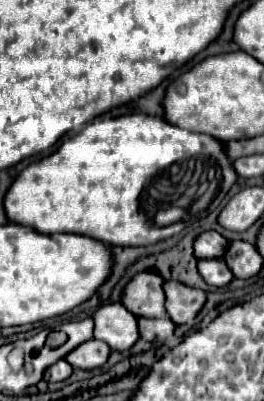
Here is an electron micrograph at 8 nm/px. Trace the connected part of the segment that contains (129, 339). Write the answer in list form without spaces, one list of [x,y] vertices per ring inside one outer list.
[[[109,303],[95,311],[95,339],[105,341],[115,351],[129,351],[139,339],[137,317],[121,303]]]

